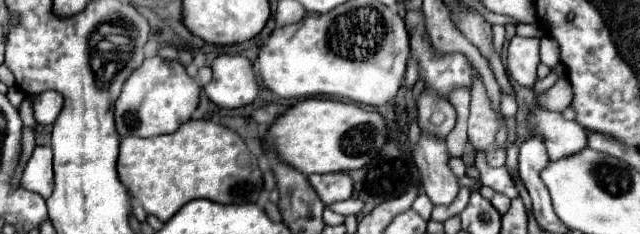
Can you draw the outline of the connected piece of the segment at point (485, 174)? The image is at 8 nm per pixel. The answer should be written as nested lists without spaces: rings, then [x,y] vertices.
[[[481,161],[481,163],[476,163],[476,167],[479,170],[482,185],[489,186],[495,192],[501,192],[501,194],[505,194],[509,198],[517,198],[519,196],[519,192],[515,188],[511,176],[507,174],[505,166],[501,166],[501,168],[489,168],[487,163]]]

